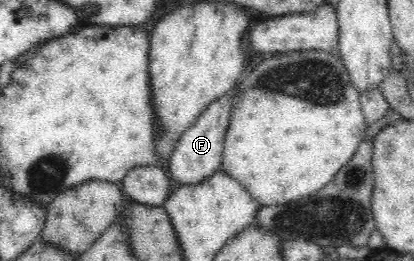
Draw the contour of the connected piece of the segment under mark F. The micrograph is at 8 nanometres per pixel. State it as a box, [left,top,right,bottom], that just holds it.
[167,87,236,186]

